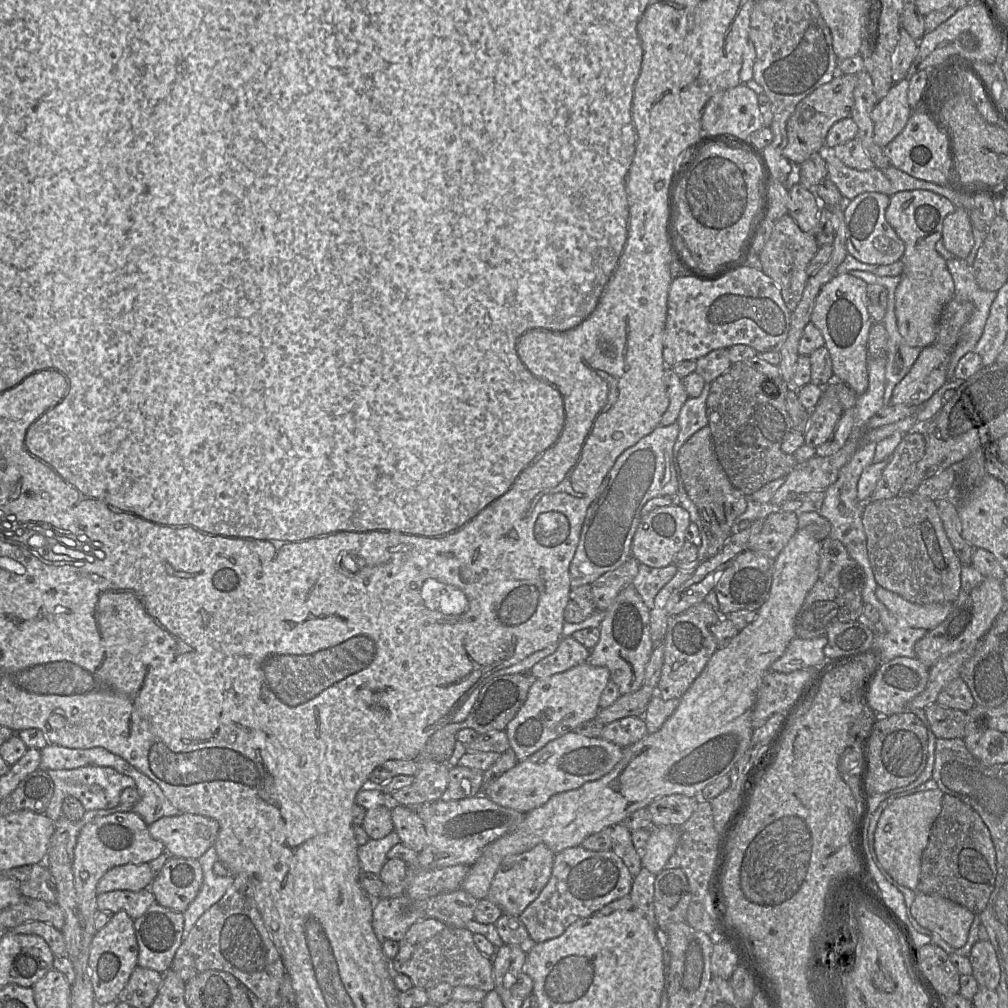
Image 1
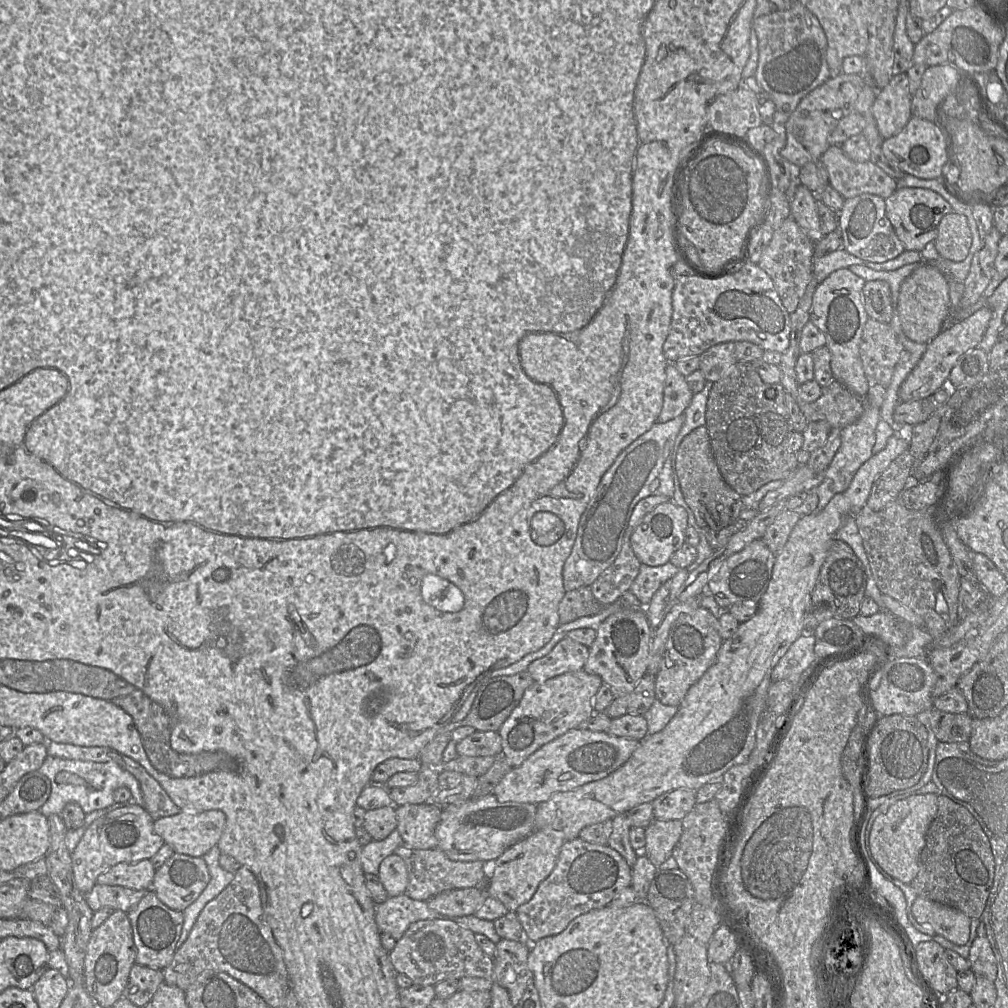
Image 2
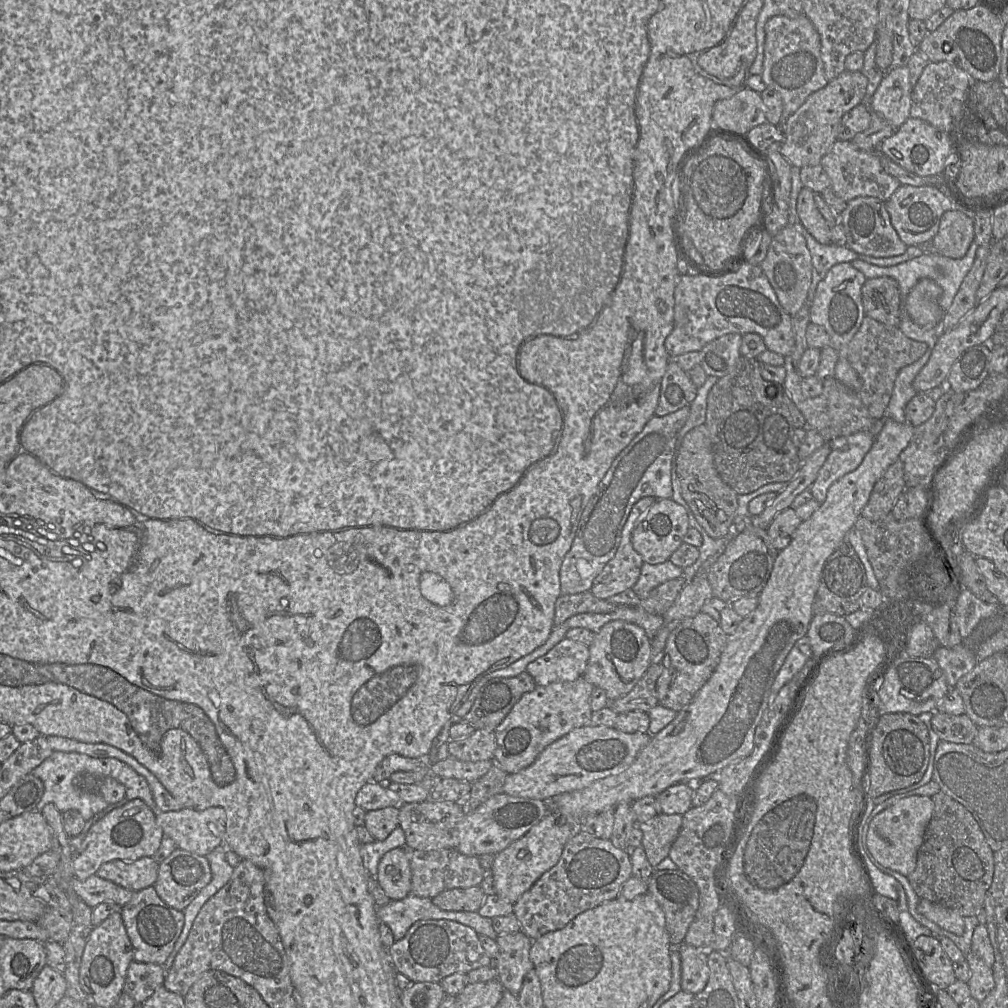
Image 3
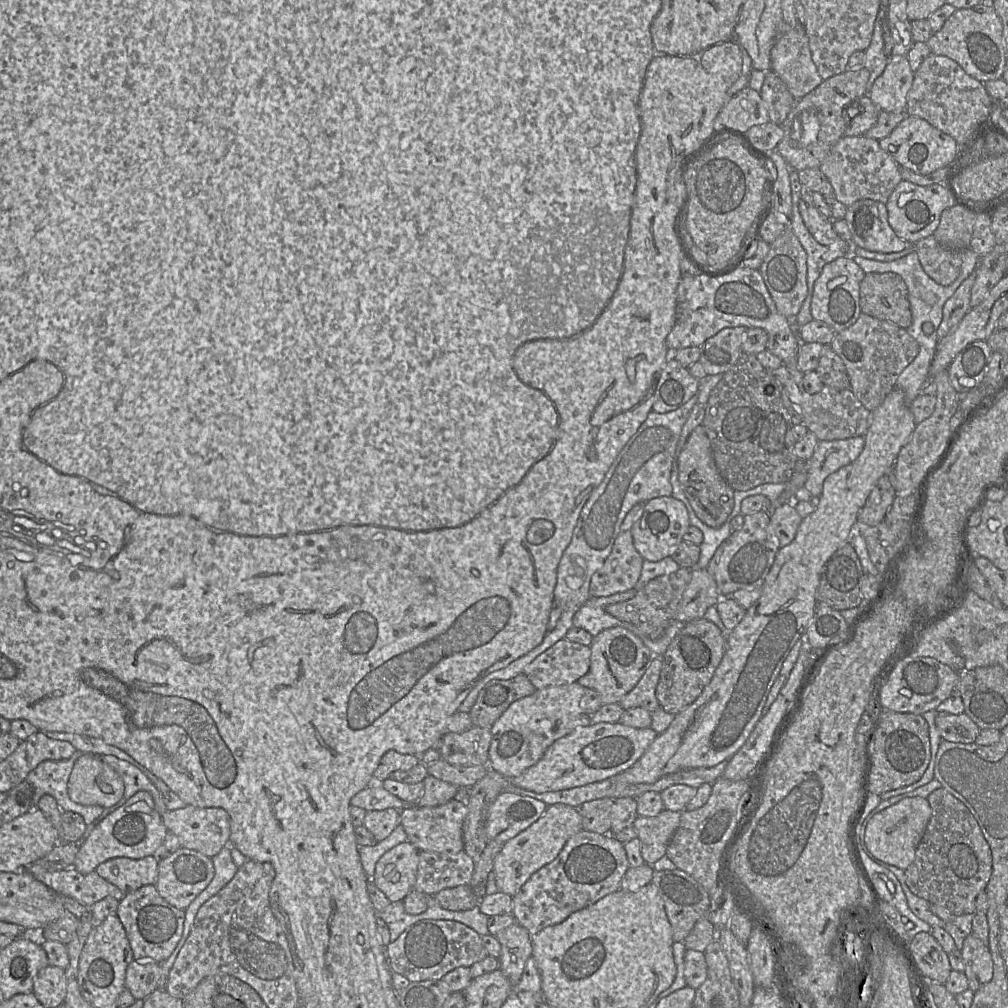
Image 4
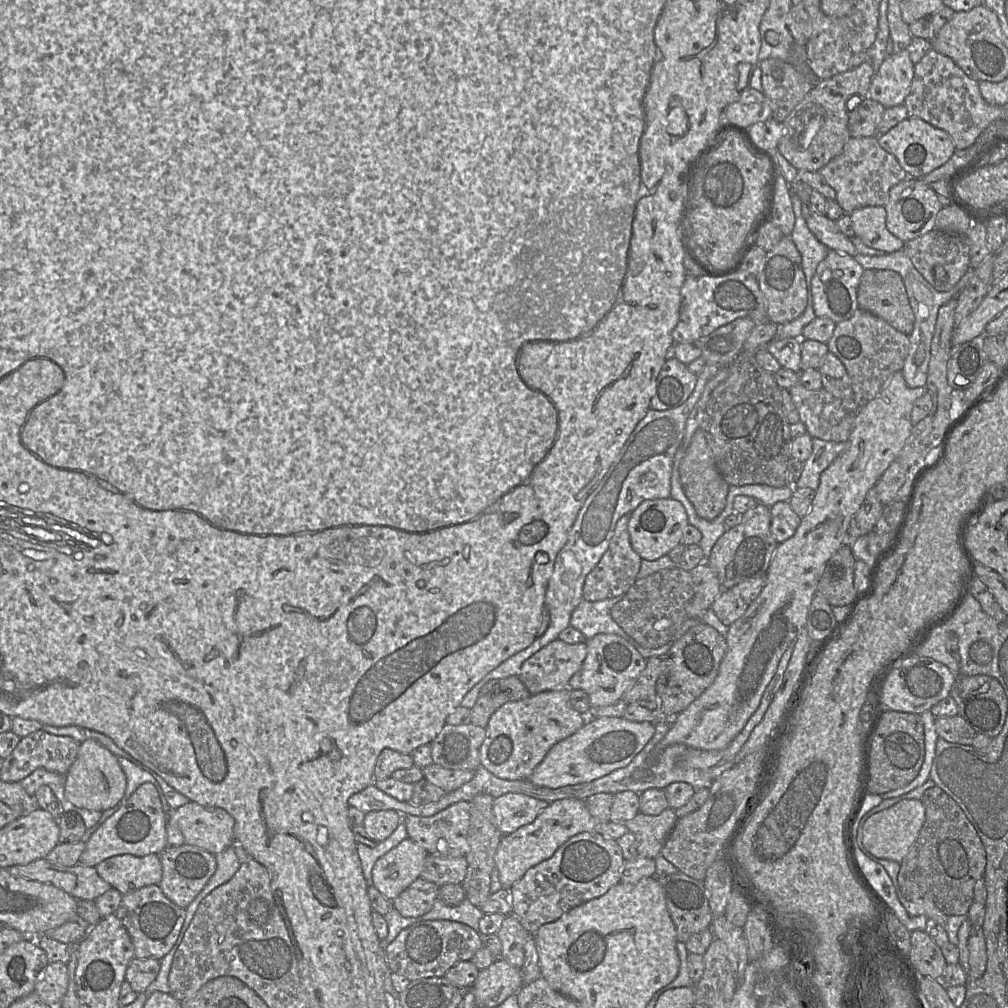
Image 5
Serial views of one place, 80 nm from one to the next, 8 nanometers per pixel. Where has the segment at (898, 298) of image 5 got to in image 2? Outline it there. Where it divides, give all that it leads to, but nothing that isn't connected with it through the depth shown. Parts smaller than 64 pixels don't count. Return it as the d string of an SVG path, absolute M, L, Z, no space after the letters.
M883 280L866 281L862 299L869 318L889 324L893 317L890 286Z

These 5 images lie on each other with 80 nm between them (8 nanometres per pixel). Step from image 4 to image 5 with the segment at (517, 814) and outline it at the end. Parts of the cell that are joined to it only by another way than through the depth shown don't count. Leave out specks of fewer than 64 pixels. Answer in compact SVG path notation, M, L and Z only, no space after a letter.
M507 793L494 798L492 811L495 825L502 835L533 822L549 803L522 793Z

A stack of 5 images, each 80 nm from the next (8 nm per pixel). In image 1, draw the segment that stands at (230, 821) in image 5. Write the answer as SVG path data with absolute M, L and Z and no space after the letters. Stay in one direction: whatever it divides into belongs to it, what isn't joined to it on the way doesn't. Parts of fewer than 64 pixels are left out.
M179 813L156 820L148 830L164 844L170 856L199 859L214 845L219 824L208 816Z

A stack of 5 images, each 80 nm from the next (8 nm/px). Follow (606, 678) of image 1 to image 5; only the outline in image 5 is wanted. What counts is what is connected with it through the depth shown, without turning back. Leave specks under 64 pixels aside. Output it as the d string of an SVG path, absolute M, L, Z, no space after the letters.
M570 688L544 691L519 701L507 702L490 717L486 737L480 747L480 765L498 778L505 780L529 780L536 766L558 742L573 735L586 724L586 714L576 711L570 703Z

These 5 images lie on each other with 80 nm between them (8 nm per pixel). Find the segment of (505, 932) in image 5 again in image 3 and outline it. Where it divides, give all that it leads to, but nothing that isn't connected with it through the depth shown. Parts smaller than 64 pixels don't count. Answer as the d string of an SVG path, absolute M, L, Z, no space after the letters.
M522 931L500 934L496 938L498 953L493 960L497 979L503 987L518 996L526 974L534 968L530 959L533 940Z

